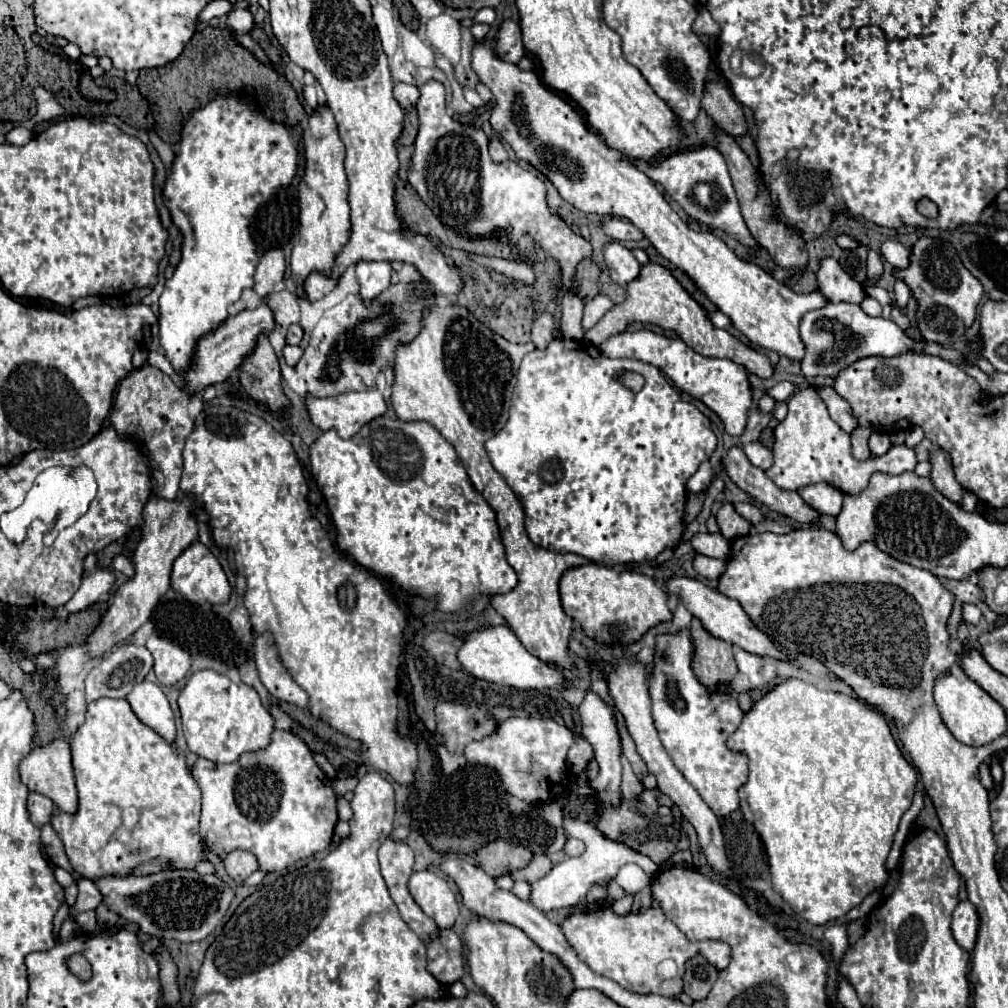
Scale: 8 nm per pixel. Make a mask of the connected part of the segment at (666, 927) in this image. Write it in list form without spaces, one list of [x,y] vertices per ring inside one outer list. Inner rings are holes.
[[[659,905],[649,907],[643,913],[629,913],[629,915],[615,915],[611,909],[599,909],[591,913],[573,913],[565,917],[565,921],[559,923],[563,935],[567,937],[569,945],[575,949],[577,957],[597,975],[603,975],[607,979],[617,981],[623,989],[637,993],[637,995],[647,995],[649,993],[659,993],[665,997],[675,997],[677,993],[683,991],[683,973],[685,973],[685,961],[689,957],[695,957],[701,953],[707,957],[707,961],[713,967],[725,969],[729,965],[729,955],[731,947],[725,945],[723,941],[689,941],[679,927],[669,921]],[[665,959],[673,959],[677,965],[677,975],[671,979],[663,979],[657,973],[659,963]]]

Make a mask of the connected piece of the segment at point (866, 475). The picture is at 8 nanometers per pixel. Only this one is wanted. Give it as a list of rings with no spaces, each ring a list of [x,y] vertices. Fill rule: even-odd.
[[[813,387],[797,391],[787,401],[789,413],[787,417],[775,427],[775,443],[773,443],[773,465],[765,471],[765,475],[781,489],[797,491],[805,485],[813,483],[827,483],[841,493],[859,495],[873,473],[889,473],[899,475],[905,471],[913,471],[917,465],[915,451],[907,445],[891,447],[881,457],[869,457],[865,461],[857,461],[851,455],[851,437],[829,417],[825,401]]]

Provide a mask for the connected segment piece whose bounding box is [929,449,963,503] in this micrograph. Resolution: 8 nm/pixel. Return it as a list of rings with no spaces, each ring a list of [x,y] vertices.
[[[935,449],[935,451],[931,451],[929,461],[931,461],[931,481],[933,481],[935,489],[941,495],[945,495],[947,499],[959,503],[961,501],[961,495],[963,495],[963,489],[955,481],[949,453],[943,451],[943,449]]]

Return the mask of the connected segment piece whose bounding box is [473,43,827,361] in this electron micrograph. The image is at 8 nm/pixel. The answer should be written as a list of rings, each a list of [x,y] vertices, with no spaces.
[[[487,43],[473,47],[473,71],[495,97],[491,125],[495,133],[507,141],[517,159],[537,167],[561,193],[565,201],[585,213],[615,215],[629,219],[653,247],[683,269],[697,287],[731,317],[733,325],[753,343],[775,351],[791,361],[801,361],[805,343],[799,335],[799,323],[805,313],[827,305],[819,291],[797,295],[783,283],[775,281],[765,269],[741,261],[719,237],[709,231],[693,231],[671,209],[655,183],[629,163],[621,151],[611,149],[587,127],[579,109],[553,89],[549,89],[535,71],[521,71],[513,63],[501,61]]]

